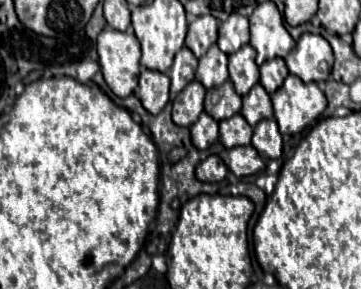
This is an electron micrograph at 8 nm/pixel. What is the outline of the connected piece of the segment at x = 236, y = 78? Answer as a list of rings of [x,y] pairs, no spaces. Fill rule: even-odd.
[[[250,44],[242,46],[238,52],[228,56],[228,72],[230,72],[230,80],[236,88],[236,92],[240,96],[246,96],[254,84],[258,84],[258,66],[254,62],[254,48],[250,48]]]

